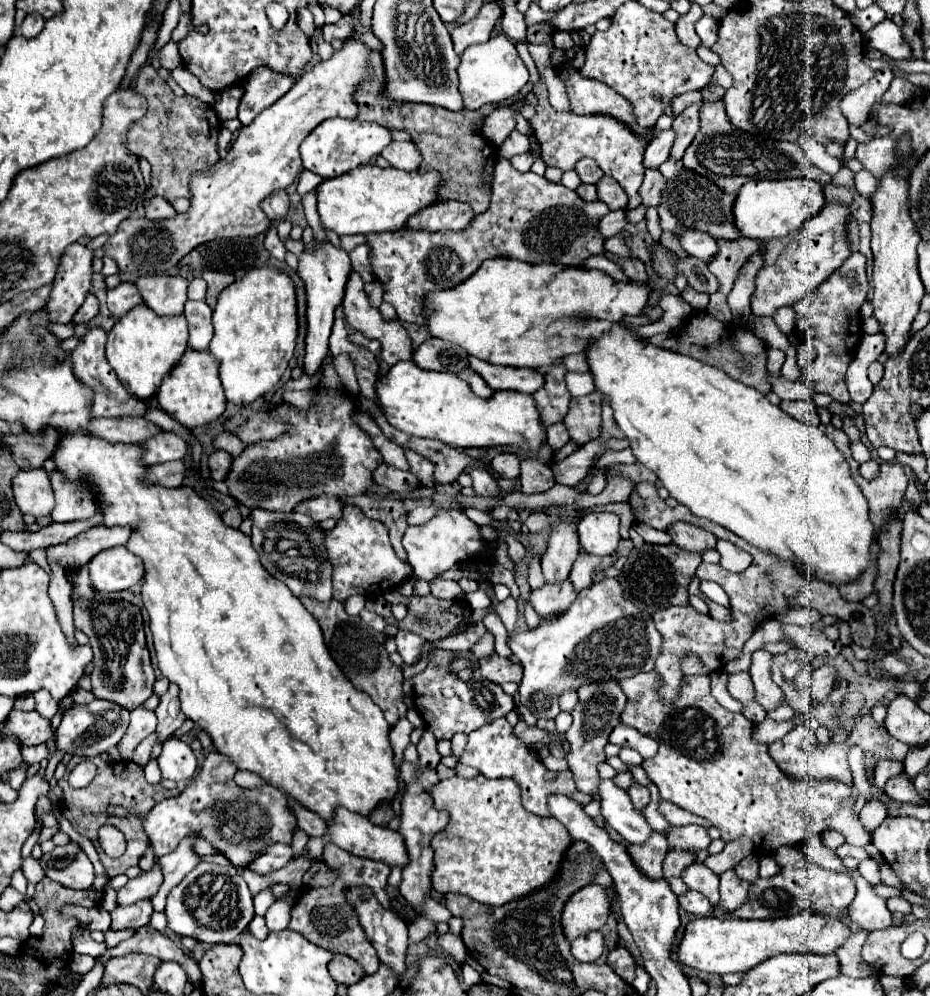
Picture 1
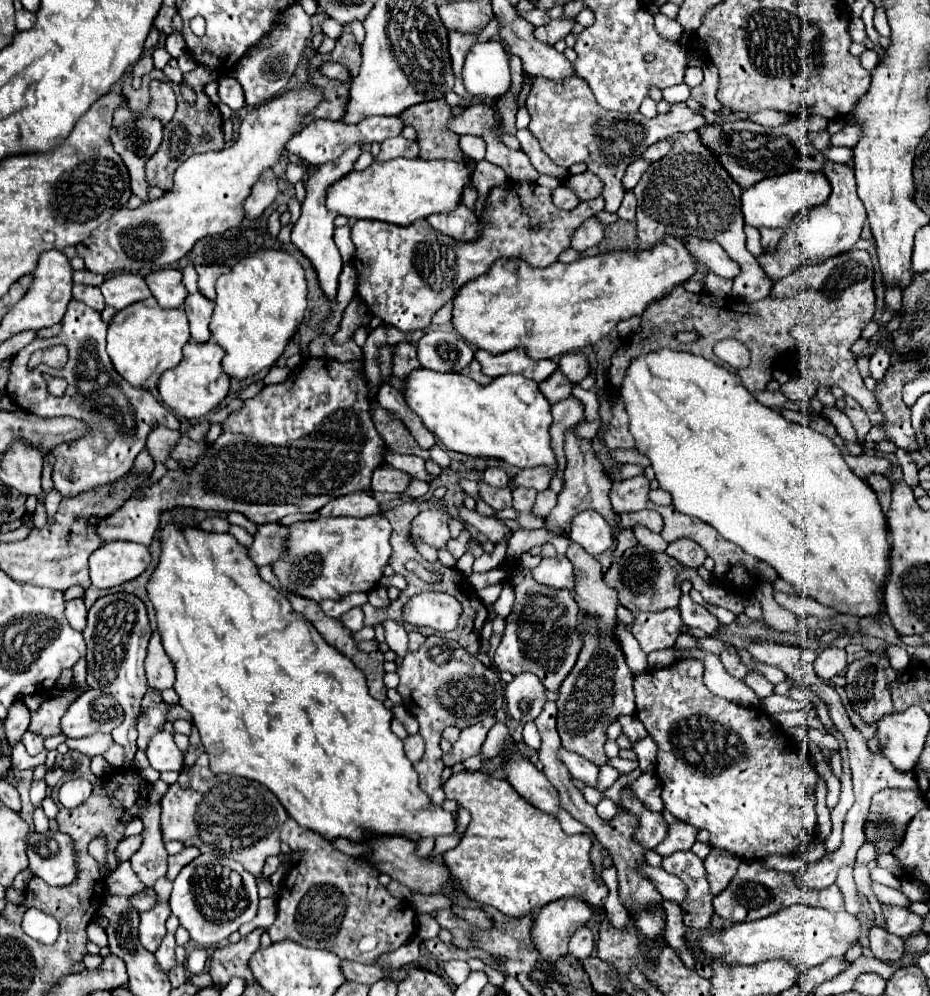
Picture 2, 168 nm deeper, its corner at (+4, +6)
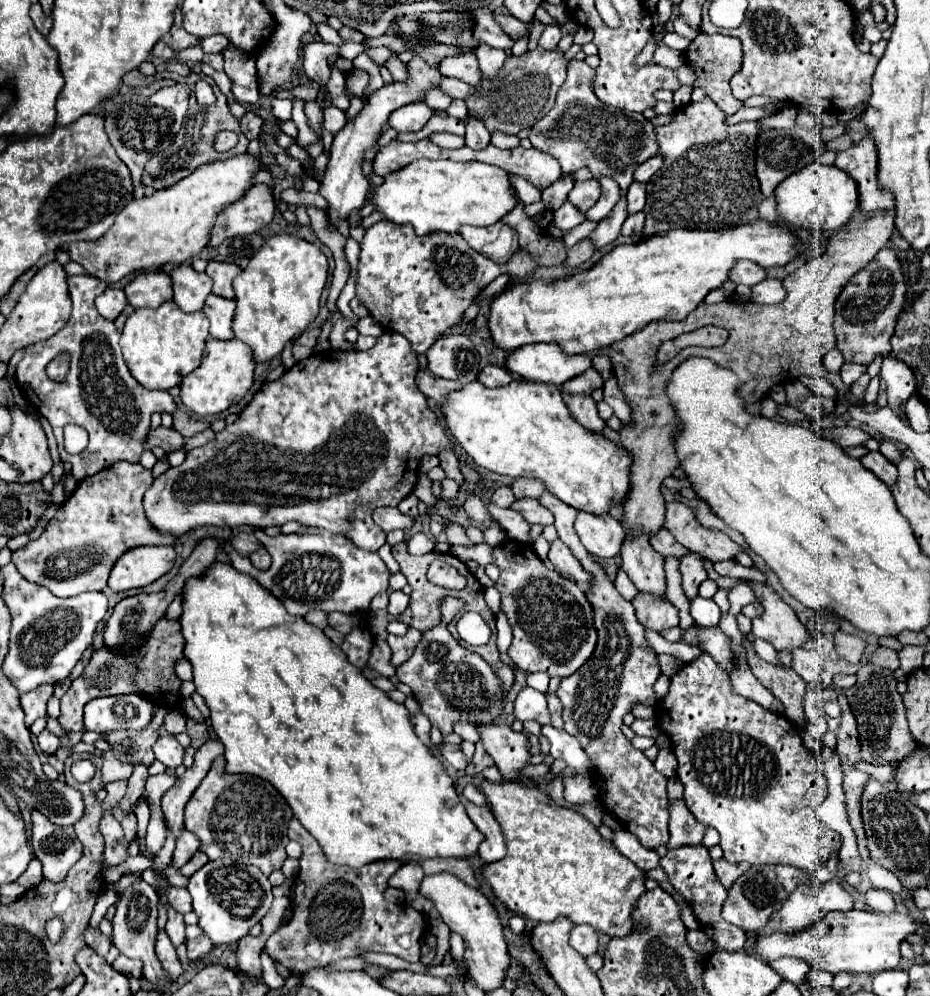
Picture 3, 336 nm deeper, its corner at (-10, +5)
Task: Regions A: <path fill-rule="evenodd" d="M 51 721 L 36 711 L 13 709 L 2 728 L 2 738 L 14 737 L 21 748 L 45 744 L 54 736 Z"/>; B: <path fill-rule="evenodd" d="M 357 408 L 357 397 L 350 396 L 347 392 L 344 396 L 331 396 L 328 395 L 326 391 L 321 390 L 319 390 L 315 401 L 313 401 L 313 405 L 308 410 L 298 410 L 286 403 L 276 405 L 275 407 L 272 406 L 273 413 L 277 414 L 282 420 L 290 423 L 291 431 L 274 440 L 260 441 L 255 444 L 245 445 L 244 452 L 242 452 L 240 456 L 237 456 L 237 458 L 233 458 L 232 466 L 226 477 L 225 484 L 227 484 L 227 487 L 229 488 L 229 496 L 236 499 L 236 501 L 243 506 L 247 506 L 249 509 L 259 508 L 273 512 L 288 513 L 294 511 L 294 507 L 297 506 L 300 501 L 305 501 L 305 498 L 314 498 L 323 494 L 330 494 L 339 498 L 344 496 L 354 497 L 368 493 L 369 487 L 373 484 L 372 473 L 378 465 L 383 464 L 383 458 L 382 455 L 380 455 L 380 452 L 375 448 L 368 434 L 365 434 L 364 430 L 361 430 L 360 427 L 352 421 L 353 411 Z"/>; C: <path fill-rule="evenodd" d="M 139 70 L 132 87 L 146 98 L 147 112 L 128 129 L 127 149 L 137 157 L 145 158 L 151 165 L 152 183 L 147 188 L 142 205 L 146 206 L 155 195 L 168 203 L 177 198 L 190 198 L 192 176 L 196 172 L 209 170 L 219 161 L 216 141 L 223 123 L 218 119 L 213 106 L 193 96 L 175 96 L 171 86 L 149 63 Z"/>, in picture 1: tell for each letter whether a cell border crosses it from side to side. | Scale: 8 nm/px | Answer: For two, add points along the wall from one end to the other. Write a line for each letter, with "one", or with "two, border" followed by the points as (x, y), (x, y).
A: one
B: one
C: one

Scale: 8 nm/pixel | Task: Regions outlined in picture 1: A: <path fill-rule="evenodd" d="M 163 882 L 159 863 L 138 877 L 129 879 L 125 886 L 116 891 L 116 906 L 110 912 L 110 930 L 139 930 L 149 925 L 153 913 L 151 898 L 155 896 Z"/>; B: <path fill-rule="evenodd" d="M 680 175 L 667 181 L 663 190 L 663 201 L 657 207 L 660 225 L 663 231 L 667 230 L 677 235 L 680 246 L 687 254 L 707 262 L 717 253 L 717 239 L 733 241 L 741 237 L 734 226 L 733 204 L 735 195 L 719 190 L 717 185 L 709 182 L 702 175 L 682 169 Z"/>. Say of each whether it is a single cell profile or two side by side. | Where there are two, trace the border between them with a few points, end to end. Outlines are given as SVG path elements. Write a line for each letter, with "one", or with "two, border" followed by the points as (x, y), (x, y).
A: two, border (150, 900), (140, 899), (130, 905), (118, 906)
B: two, border (676, 234), (682, 227), (697, 228), (706, 231), (716, 239)

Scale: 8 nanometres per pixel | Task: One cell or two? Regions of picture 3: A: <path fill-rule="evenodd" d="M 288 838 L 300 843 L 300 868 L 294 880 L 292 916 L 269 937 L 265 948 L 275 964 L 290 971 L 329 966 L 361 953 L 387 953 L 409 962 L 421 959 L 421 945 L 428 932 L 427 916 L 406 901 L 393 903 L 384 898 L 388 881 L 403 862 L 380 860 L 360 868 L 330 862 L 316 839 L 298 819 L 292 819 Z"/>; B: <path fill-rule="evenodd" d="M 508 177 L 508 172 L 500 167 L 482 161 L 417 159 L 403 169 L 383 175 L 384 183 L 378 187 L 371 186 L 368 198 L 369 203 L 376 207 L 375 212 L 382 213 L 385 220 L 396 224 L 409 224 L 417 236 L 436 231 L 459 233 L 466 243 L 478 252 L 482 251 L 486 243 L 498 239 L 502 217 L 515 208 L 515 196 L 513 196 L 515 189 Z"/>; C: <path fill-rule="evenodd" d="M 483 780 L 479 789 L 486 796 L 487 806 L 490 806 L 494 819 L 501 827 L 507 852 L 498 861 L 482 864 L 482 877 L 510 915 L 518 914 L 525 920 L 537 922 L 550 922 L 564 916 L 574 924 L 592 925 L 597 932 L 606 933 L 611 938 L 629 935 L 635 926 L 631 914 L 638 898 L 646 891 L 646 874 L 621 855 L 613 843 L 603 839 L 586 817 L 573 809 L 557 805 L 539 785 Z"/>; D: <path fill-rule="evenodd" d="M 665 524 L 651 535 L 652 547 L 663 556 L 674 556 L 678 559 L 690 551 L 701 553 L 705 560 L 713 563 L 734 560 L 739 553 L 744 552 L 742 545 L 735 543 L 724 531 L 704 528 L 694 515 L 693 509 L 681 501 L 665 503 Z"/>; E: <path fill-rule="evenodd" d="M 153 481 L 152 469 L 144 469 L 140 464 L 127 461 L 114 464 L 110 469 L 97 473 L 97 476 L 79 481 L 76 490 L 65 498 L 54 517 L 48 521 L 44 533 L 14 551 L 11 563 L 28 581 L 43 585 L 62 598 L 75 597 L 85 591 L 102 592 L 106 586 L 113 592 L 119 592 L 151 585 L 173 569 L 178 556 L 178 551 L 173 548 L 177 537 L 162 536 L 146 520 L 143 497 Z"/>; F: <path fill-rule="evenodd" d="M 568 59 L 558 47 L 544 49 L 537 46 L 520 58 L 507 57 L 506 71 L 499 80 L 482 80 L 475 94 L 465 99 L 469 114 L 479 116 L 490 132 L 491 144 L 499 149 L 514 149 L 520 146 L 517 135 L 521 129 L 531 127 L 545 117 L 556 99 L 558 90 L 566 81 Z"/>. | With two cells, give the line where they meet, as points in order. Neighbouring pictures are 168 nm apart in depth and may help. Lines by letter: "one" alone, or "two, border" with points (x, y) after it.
A: one
B: two, border (499, 222), (485, 226), (465, 223), (459, 228), (459, 232)
C: one
D: two, border (662, 526), (667, 528), (688, 552)
E: two, border (172, 546), (170, 544), (148, 544), (129, 548), (111, 566), (107, 576), (107, 585)
F: two, border (490, 132), (497, 129), (515, 135)

